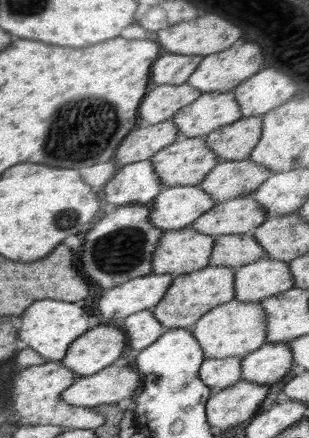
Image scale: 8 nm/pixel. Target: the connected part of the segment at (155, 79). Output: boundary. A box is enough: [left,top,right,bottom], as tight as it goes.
[151,52,202,87]

